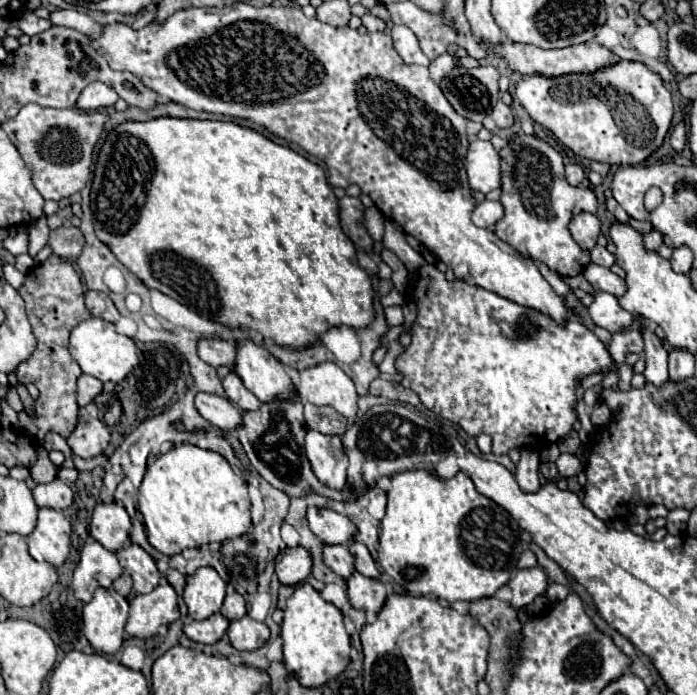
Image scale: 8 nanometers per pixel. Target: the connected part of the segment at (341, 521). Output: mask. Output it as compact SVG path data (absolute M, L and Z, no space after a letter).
M309 507L307 509L309 529L323 541L323 543L341 543L347 545L353 539L353 523L327 507Z

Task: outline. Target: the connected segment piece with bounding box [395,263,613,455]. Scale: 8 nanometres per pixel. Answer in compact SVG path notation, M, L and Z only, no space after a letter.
M429 263L413 273L405 297L417 305L417 319L411 327L411 345L395 359L397 373L403 375L401 385L415 391L427 409L461 425L471 437L481 433L491 435L495 455L509 453L513 447L545 449L563 439L577 421L577 381L613 365L605 345L577 319L569 319L565 327L559 327L547 315L523 309L497 293L461 279L447 281L445 275Z

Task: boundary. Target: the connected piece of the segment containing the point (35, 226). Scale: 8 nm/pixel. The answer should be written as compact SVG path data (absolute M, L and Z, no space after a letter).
M45 217L29 225L29 255L31 257L35 257L47 245L47 237L49 237L49 227L47 227Z

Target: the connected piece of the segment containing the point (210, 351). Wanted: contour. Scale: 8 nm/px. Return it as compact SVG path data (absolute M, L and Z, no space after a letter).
M203 337L197 343L197 353L211 367L219 367L219 365L231 367L235 361L235 343L219 337L209 337L209 339Z

